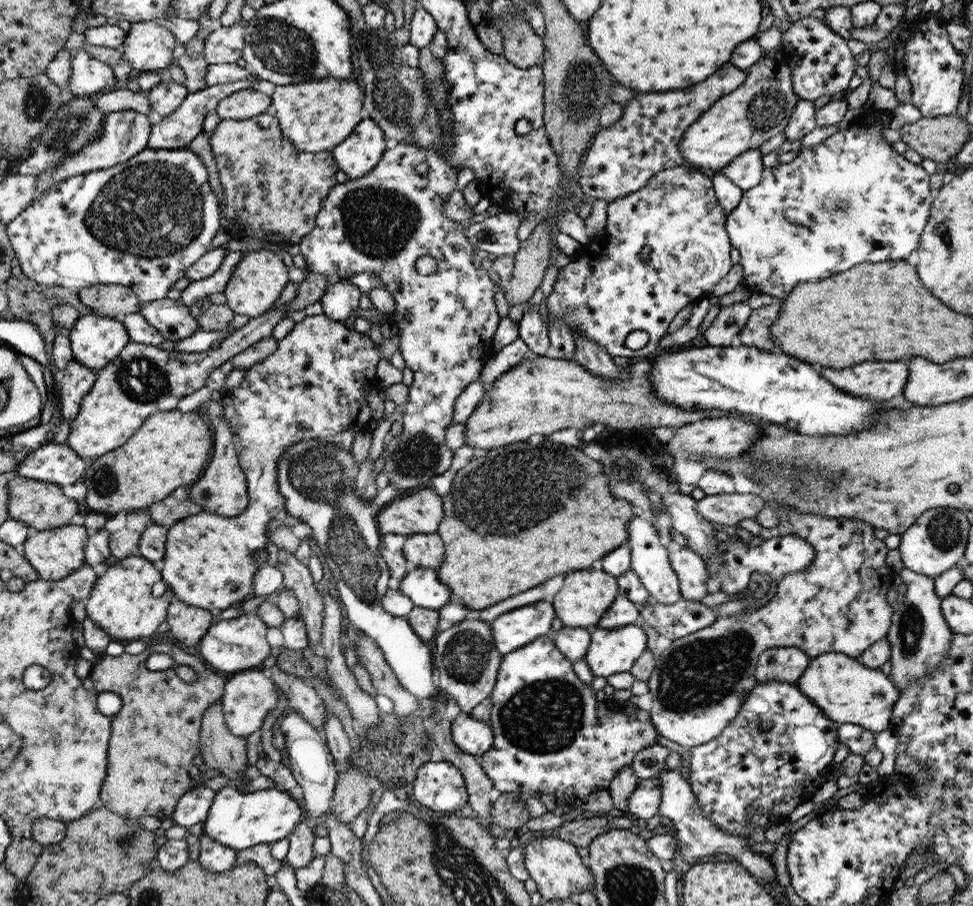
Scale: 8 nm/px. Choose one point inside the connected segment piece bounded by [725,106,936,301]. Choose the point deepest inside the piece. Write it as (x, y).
(853, 199)

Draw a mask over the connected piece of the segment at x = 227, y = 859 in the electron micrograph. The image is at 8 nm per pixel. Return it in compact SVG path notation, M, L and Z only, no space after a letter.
M204 832L199 836L199 840L198 861L208 871L213 873L229 871L237 864L238 854L233 848L222 845Z

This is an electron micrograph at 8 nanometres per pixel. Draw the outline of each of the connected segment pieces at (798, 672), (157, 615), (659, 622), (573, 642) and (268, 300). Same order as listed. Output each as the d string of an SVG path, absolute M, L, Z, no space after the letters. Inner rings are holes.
M770 648L759 656L754 667L758 683L798 681L808 668L811 657L802 650L790 648Z
M129 556L118 559L106 572L97 578L92 594L86 600L86 618L102 628L110 637L117 640L136 641L156 632L156 628L166 620L172 600L172 590L164 588L158 572L159 566L142 556ZM154 592L162 592L160 596Z
M653 598L640 607L640 619L671 641L713 626L717 614L698 601L681 598L678 603L664 605Z
M563 626L558 632L551 632L550 636L556 648L570 662L574 663L580 659L585 659L591 642L591 630Z
M268 249L250 251L244 254L235 274L230 278L224 296L226 296L227 305L235 314L239 313L253 319L264 315L269 310L274 302L280 298L280 294L288 282L290 282L288 268L278 253Z

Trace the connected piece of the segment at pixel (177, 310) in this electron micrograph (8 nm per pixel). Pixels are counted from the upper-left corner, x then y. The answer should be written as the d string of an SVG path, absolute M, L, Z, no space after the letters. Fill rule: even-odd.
M168 297L141 303L139 312L166 340L180 340L200 329L199 320L190 314L189 307Z

